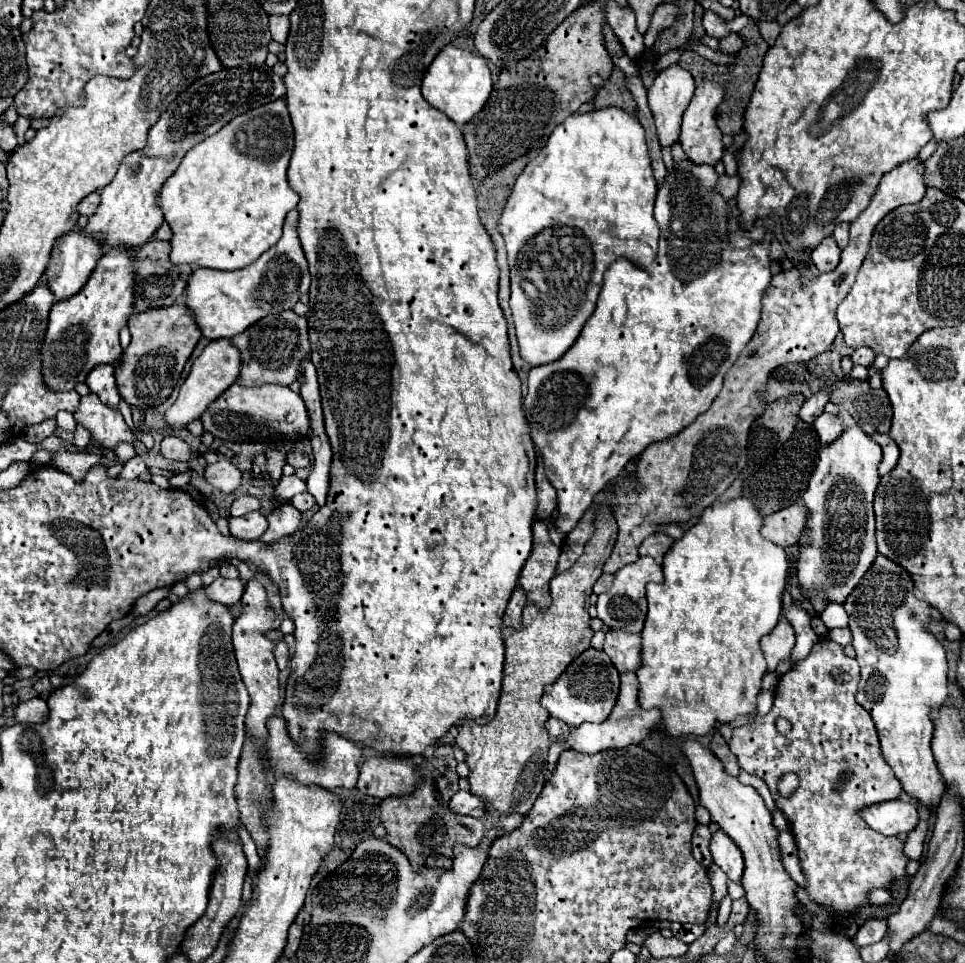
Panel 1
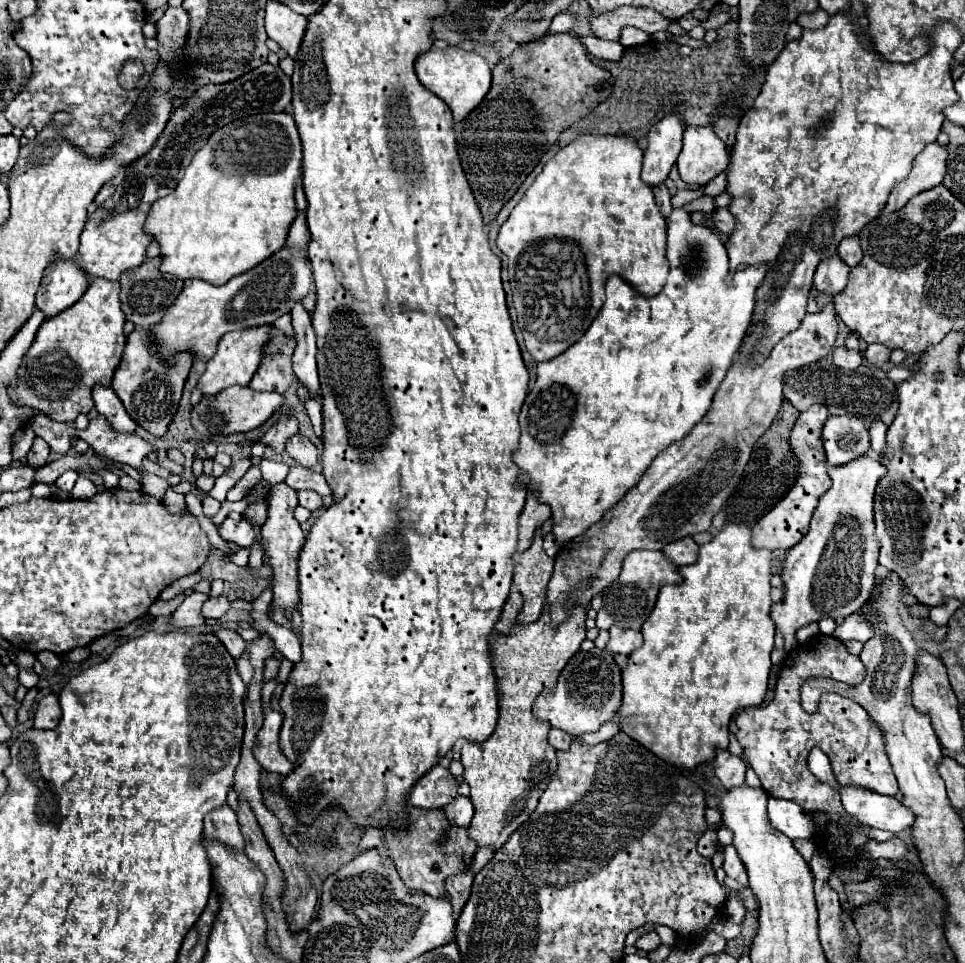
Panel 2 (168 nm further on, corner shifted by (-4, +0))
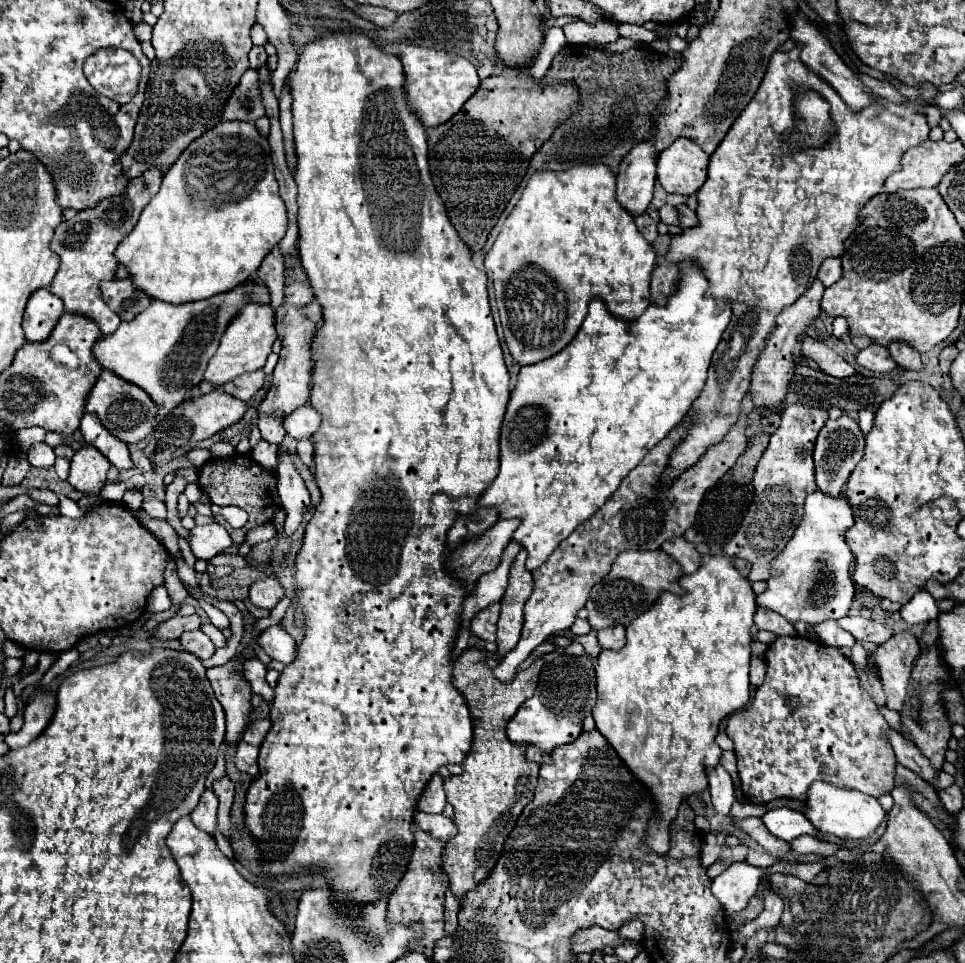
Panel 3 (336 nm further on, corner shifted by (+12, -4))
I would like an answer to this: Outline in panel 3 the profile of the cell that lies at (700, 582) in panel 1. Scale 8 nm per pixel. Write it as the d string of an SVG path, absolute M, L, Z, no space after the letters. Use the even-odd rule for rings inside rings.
M704 557L704 563L700 565L700 569L692 575L684 575L680 579L680 585L688 591L684 595L674 595L674 593L664 593L660 595L658 603L654 603L652 609L648 609L644 615L640 615L636 621L632 621L626 627L626 645L620 651L608 651L602 649L596 661L596 691L598 691L598 703L596 709L592 709L592 717L596 721L596 729L608 739L608 743L614 747L614 751L618 753L618 757L624 761L624 765L634 773L634 777L648 787L654 805L656 805L656 815L652 819L652 823L648 823L648 831L646 831L646 845L656 853L656 855L666 855L670 849L670 823L676 817L678 805L694 795L700 793L704 789L708 789L708 779L706 779L706 769L708 767L716 767L720 763L722 757L722 749L716 745L714 737L718 735L718 725L720 721L738 711L740 707L744 707L750 699L750 679L748 679L748 667L750 667L750 643L752 643L752 635L750 635L750 627L754 625L754 613L756 613L756 595L748 583L746 577L742 577L734 565L724 559L724 557Z

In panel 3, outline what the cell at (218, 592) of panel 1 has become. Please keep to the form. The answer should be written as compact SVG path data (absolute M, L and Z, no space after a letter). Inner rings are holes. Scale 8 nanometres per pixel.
M174 615L172 619L160 623L152 635L160 641L170 641L170 639L180 639L182 633L186 631L194 631L194 629L200 629L200 617L198 615L190 615L190 617L178 617Z

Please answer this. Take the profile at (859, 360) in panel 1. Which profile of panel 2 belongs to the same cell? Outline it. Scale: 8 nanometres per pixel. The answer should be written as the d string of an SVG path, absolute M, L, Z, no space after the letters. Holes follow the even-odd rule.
M868 345L868 349L864 351L864 359L870 361L872 365L878 365L878 367L884 365L888 361L888 357L890 357L890 351L884 345Z

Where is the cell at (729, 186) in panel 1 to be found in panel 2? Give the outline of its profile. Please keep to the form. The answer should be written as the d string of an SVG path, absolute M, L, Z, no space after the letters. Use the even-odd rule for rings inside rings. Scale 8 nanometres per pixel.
M702 195L700 199L694 199L694 201L692 201L692 209L694 209L694 211L712 213L712 211L716 211L716 201L714 201L714 197L710 197L710 195Z

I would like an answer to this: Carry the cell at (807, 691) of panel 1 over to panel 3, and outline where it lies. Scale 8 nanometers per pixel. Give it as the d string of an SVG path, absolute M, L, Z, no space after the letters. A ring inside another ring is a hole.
M800 635L778 637L768 645L764 659L768 667L766 679L756 689L754 703L744 711L732 713L726 725L726 735L734 741L738 775L746 801L758 805L780 797L806 801L806 789L814 781L826 781L870 797L890 793L894 787L896 757L890 743L884 741L888 723L880 715L878 705L872 703L870 695L860 687L858 673L852 663L838 649ZM790 697L798 699L798 709L788 705Z

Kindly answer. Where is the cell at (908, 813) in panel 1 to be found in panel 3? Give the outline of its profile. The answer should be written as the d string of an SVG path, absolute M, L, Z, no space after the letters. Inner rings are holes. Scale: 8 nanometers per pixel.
M816 781L808 787L808 799L806 799L806 813L804 815L818 831L832 833L840 839L844 839L844 837L864 839L864 837L870 837L876 831L876 827L886 817L886 811L870 795L860 795L856 791L838 789L838 787L832 787L830 783Z

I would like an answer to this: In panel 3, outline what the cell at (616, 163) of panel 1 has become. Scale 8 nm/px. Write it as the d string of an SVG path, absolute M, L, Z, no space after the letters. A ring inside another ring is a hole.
M606 165L538 171L530 177L520 201L488 251L484 265L492 271L504 339L520 365L532 365L560 353L578 333L592 299L602 299L606 309L622 321L636 321L650 305L650 275L656 267L656 255L636 229L634 217L618 205L614 193L616 177Z

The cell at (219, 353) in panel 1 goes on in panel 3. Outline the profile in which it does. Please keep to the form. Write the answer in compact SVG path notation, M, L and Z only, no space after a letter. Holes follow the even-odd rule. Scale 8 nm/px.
M258 301L246 303L244 309L232 319L232 323L228 323L216 355L208 363L206 381L214 383L216 387L222 387L224 383L236 379L242 373L252 373L256 369L262 369L268 355L272 353L272 343L276 339L278 339L278 333L276 333L274 309Z

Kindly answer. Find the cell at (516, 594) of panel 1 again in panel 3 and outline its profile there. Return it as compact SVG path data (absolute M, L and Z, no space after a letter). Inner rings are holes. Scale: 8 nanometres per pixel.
M492 603L486 609L478 611L476 617L470 623L470 631L484 639L484 641L496 641L496 623L500 615L500 603Z

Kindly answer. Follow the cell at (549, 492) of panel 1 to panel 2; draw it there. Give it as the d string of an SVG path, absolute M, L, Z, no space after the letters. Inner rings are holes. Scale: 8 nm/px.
M528 493L526 507L520 515L520 551L530 547L536 527L550 517L552 517L552 509L546 503L540 503L536 493Z

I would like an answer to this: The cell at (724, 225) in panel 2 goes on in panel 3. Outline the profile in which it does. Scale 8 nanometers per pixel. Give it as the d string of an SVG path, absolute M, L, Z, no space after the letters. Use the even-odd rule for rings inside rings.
M682 203L682 205L678 205L676 209L678 209L678 225L680 225L680 227L688 229L688 227L694 227L694 225L698 223L696 213L694 213L692 209L688 209L684 203Z

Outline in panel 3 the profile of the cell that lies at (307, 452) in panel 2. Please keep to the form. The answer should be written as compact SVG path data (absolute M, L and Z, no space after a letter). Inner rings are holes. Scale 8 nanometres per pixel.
M260 415L258 417L258 427L260 427L262 437L270 443L276 443L276 445L280 445L284 435L286 435L284 417L278 417L278 415Z

